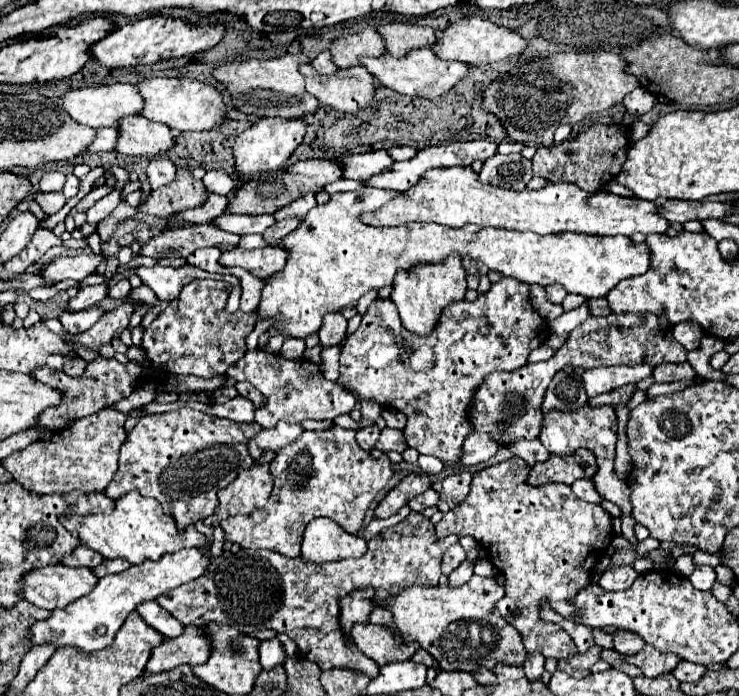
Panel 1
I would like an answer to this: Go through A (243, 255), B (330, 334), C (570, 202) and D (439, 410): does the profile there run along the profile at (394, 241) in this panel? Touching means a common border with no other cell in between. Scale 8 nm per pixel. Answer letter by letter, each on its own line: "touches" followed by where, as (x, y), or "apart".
A: touches (284, 264)
B: touches (324, 316)
C: touches (477, 227)
D: touches (517, 279)

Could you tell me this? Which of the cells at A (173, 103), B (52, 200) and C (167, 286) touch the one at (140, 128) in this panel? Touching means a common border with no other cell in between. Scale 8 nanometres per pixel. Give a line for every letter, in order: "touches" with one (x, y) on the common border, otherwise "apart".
A: touches (159, 121)
B: apart
C: apart

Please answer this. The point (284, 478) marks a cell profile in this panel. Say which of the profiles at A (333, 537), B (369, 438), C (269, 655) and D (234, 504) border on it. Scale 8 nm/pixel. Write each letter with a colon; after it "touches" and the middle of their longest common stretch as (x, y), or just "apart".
A: touches (332, 521)
B: touches (358, 443)
C: apart
D: touches (259, 507)

